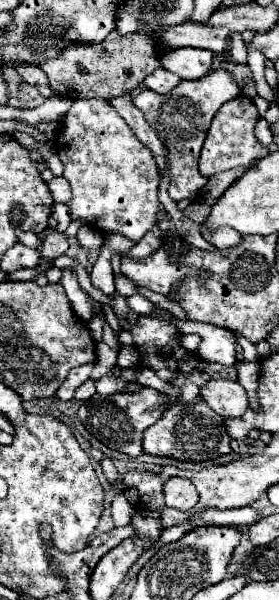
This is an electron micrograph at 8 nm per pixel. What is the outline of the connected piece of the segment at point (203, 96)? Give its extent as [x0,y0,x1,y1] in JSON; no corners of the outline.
[133,69,243,201]

